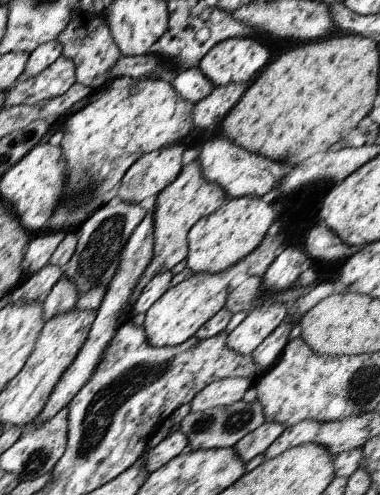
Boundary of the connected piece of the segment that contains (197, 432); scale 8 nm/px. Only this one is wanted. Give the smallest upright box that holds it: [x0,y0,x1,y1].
[180,399,266,451]

